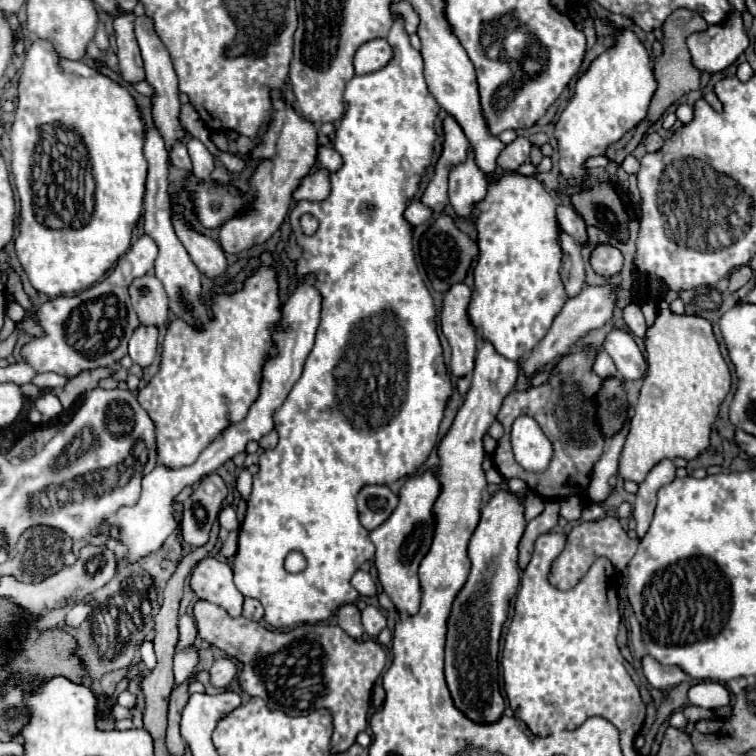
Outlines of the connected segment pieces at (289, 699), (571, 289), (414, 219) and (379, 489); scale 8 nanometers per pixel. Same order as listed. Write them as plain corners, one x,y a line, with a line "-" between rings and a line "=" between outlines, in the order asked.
197,600
193,616
203,640
243,664
239,678
241,688
249,696
259,696
269,708
283,710
289,716
313,708
329,708
335,728
331,738
333,752
347,750
357,734
367,728
371,688
387,662
387,654
379,642
371,638
355,640
339,626
329,624
301,624
285,632
267,630
245,616
229,618
225,610
205,600
=
563,230
559,232
559,246
563,250
563,260
561,260
559,274
561,274
561,280
565,284
567,296
575,296
585,286
583,258
581,258
577,242
=
415,200
415,202
411,202
407,208
405,208
405,218
411,222
411,224
423,224
425,220
429,220
431,218
431,210
429,208
425,208
419,200
=
365,486
357,494
357,512
359,520
367,530
375,530
381,526
391,512
397,508
397,494
393,494
387,486

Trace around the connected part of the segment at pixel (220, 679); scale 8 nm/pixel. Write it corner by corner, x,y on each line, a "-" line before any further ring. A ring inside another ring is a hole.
219,658
219,660
215,660
209,674
211,674
213,686
227,686
237,674
237,664
231,658

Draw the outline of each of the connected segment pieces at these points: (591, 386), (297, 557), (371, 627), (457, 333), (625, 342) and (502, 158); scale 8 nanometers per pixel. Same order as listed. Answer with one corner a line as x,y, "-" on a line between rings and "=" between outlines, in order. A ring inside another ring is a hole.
585,350
575,356
563,356
559,360
559,364
555,366
555,370
551,370
549,381
543,384
541,398
540,390
539,395
537,392
539,387
530,387
524,391
513,390
511,394
507,394
496,418
503,423
505,433
503,438
497,442
497,448
493,454
495,468
501,472
503,478
507,478
507,480
521,478
529,484
529,488
539,492
543,498
569,498
573,494
585,492
585,488
589,486
589,480
591,480
591,468
603,454
603,444
605,444
599,428
595,426
595,408
591,404
593,396
601,388
601,378
591,372
593,358
595,358
595,352
591,352
591,350
-
523,414
534,418
549,438
549,442
553,444
551,464
543,472
527,472
525,468
521,468
515,462
510,432
515,419
=
291,552
287,558
285,558
285,568
289,572
303,572
307,566
307,560
301,552
=
367,606
361,612
361,616
363,616
363,628
371,638
375,638
385,628
385,616
383,616
383,612
379,608
=
463,282
453,284
443,298
441,330
453,350
451,372
455,376
471,376
477,352
477,334
471,322
467,320
469,298
471,298
471,288
=
611,330
605,338
605,352
613,358
617,374
625,380
637,380
645,374
645,356
633,336
621,330
=
517,136
511,144
503,148
503,152
497,158
497,166
501,166
507,172
515,172
529,158
529,152
531,152
531,142
523,136

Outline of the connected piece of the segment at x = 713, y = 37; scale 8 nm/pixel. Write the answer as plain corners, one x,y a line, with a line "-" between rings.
731,10
731,14
723,22
709,26
705,32
691,34
687,38
687,46
693,64
699,70
711,74
725,70
749,46
741,12

